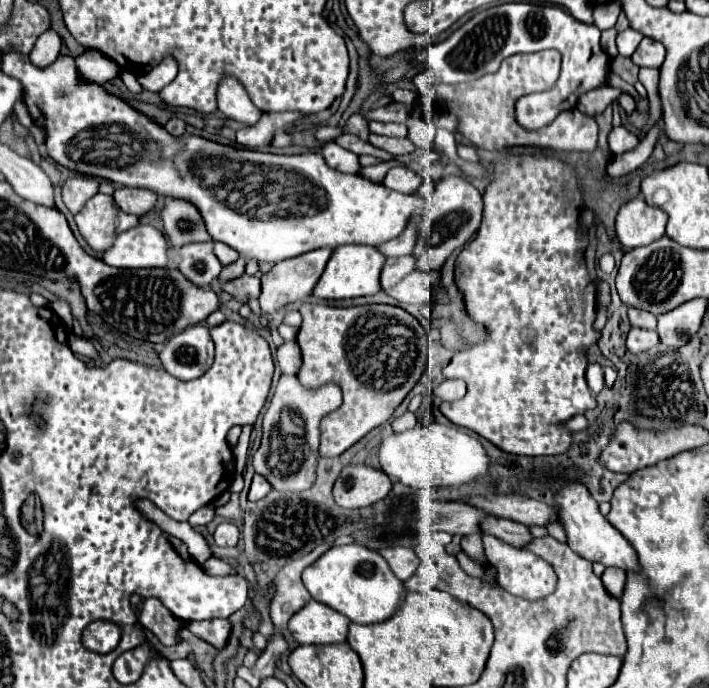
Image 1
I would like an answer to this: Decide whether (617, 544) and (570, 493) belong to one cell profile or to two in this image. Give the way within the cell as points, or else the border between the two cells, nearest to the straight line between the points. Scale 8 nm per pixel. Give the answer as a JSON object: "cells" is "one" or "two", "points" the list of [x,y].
{"cells":"one","points":[[606,544],[567,508]]}

